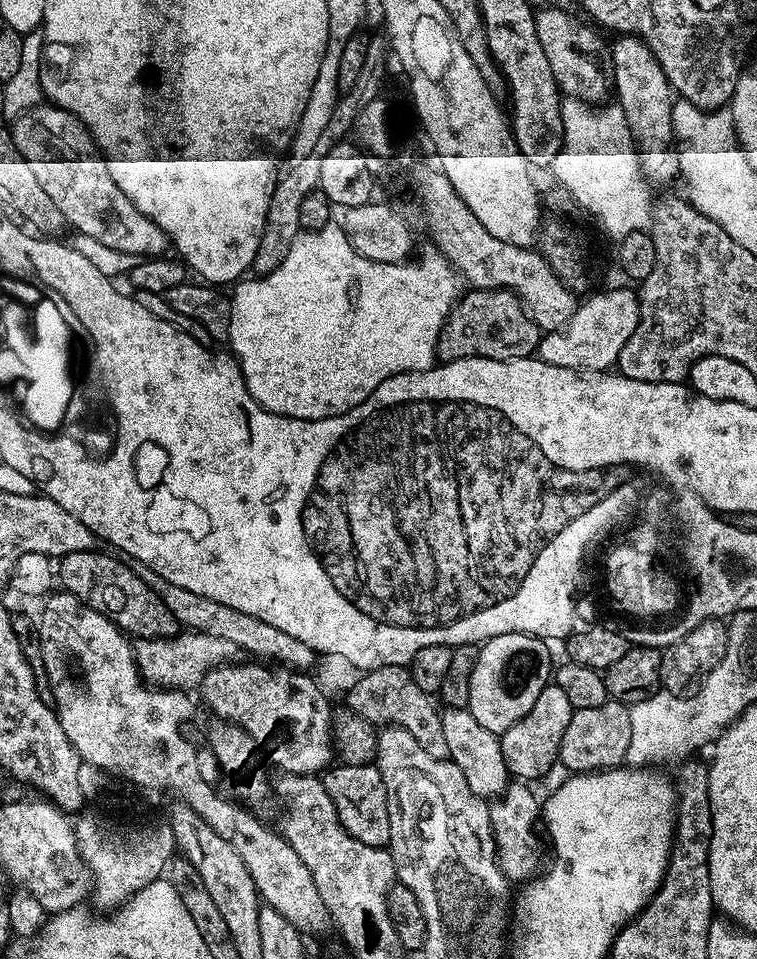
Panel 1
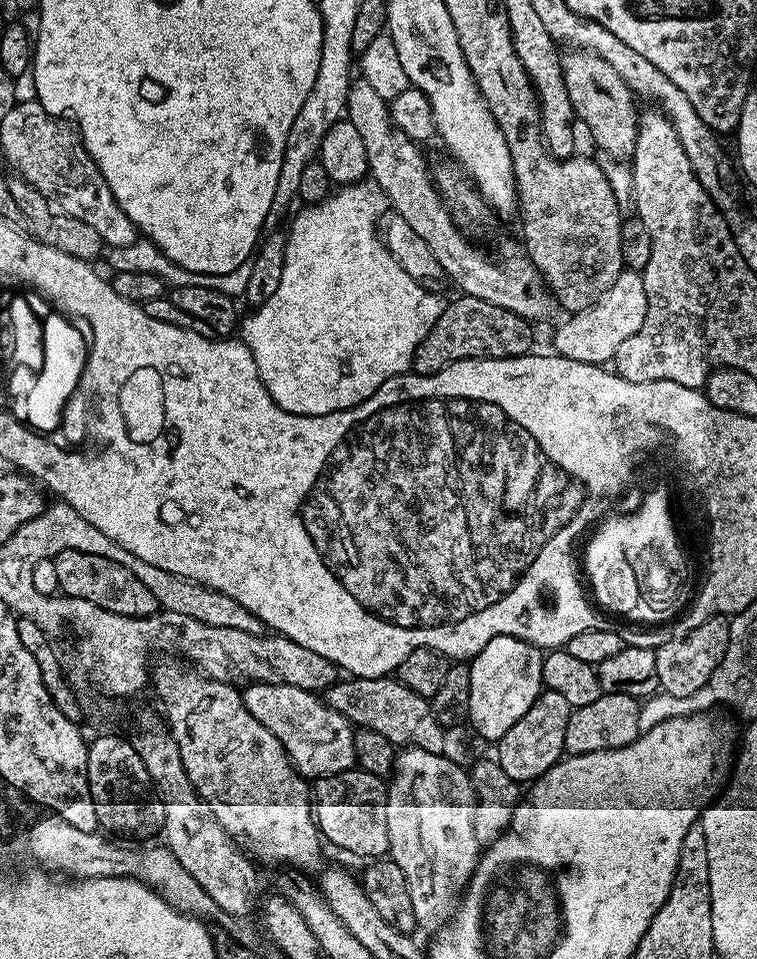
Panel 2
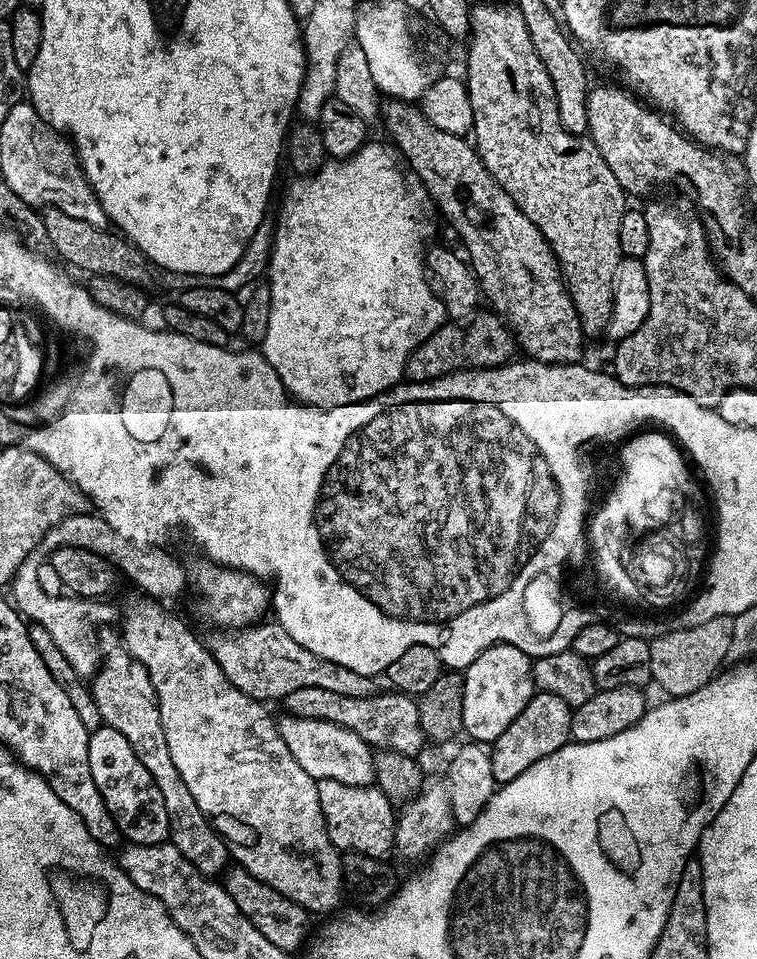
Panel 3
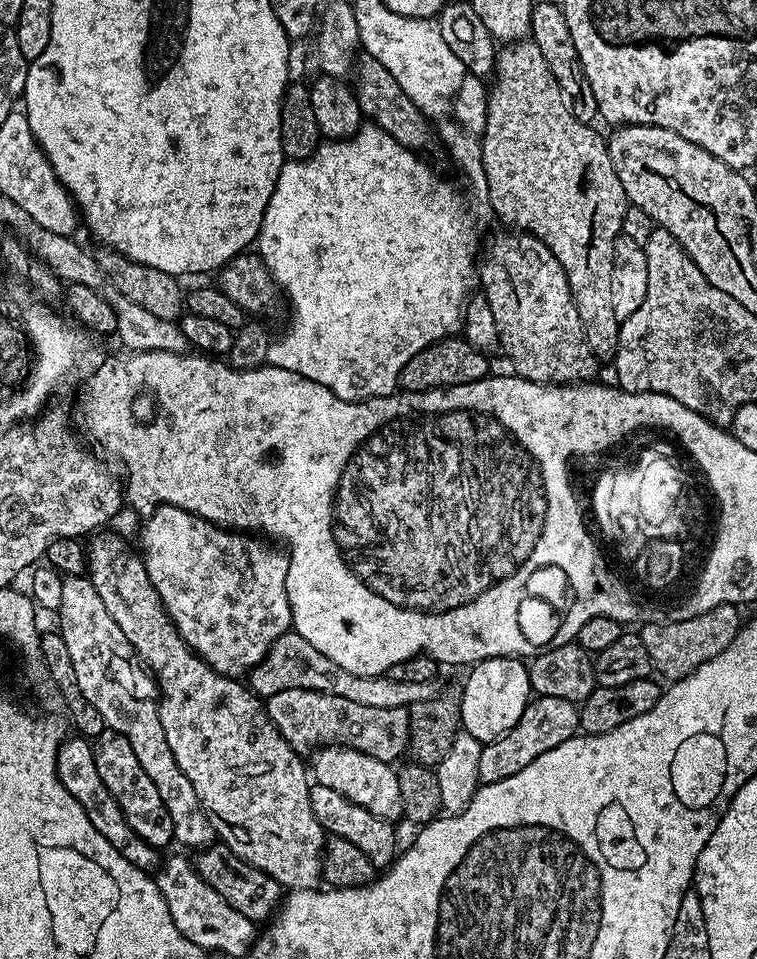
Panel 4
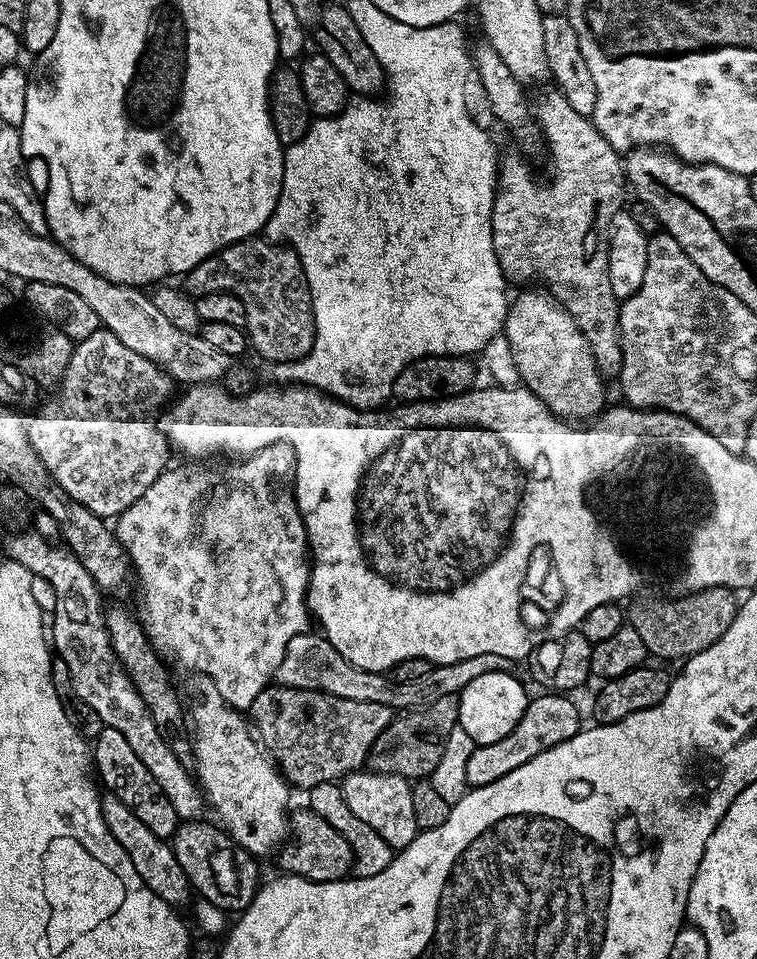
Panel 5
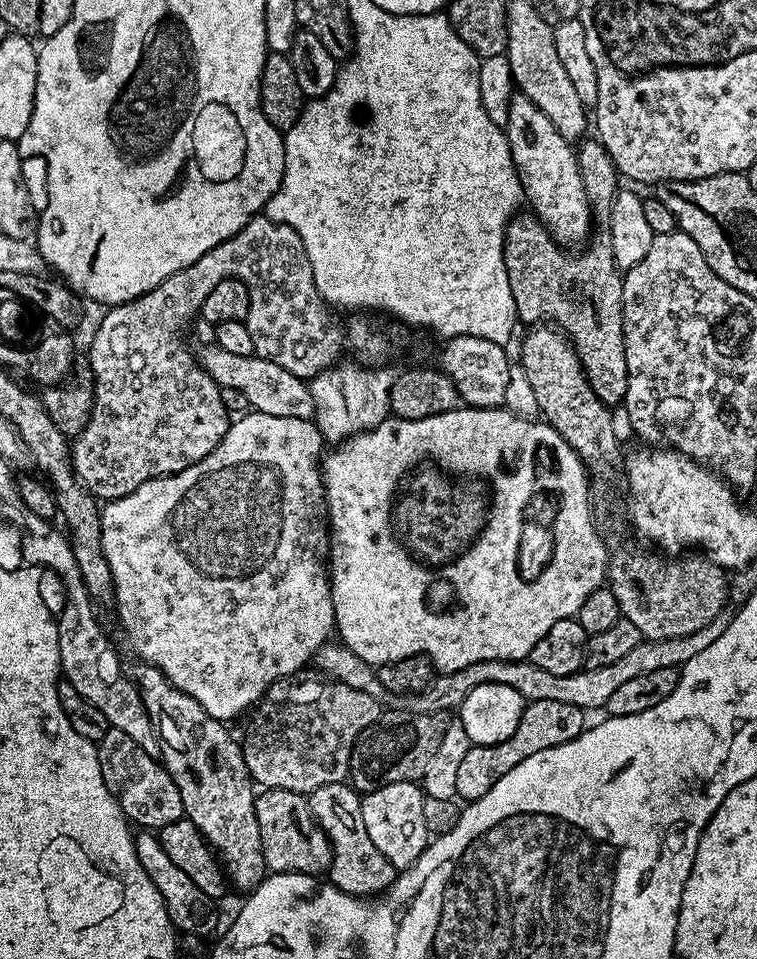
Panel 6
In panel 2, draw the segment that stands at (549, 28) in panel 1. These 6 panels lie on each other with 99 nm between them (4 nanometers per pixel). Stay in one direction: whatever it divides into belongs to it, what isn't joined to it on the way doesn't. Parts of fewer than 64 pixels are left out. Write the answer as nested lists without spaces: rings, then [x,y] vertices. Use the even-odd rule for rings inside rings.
[[[565,51],[560,65],[566,94],[570,94],[570,106],[576,111],[577,121],[588,127],[593,142],[608,156],[631,157],[636,145],[638,108],[633,105],[635,97],[621,75],[604,58],[587,51]]]

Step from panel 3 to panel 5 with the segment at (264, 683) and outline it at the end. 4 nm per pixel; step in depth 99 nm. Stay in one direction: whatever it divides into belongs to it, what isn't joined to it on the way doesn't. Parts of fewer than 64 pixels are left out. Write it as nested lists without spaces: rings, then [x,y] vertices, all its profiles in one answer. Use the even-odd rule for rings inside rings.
[[[305,630],[290,638],[286,654],[274,677],[277,685],[285,688],[308,688],[311,692],[325,692],[338,698],[350,698],[354,702],[374,702],[393,710],[424,710],[447,696],[459,697],[460,691],[470,686],[470,682],[474,682],[478,674],[499,672],[502,668],[499,656],[479,656],[453,664],[432,666],[422,678],[401,682],[389,678],[383,672],[367,672],[354,666],[349,660],[342,658],[342,654],[338,654],[338,650],[334,650],[334,646],[323,635],[311,636],[310,633],[311,631]]]

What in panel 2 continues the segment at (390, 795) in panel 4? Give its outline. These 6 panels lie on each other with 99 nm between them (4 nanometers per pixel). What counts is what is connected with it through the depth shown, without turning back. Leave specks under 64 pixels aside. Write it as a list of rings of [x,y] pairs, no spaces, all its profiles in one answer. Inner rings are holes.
[[[250,684],[243,689],[244,705],[278,742],[288,751],[288,757],[301,776],[305,778],[319,778],[333,776],[339,772],[351,772],[356,764],[354,754],[354,726],[338,710],[334,710],[329,704],[324,703],[317,693],[307,692],[298,686],[286,686],[285,684]]]

